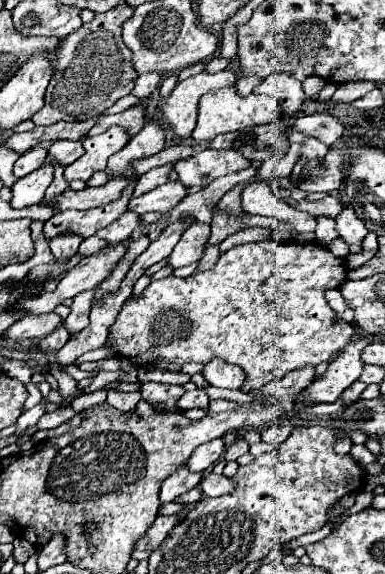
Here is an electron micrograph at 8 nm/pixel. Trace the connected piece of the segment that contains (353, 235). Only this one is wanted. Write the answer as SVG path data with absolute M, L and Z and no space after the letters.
M345 207L335 221L337 221L339 237L341 237L345 243L349 243L349 245L361 243L361 241L365 239L365 235L369 233L367 227L365 227L365 223L355 215L353 207Z

